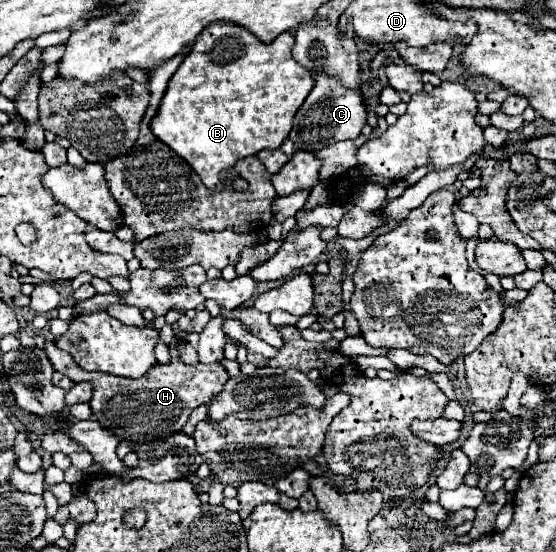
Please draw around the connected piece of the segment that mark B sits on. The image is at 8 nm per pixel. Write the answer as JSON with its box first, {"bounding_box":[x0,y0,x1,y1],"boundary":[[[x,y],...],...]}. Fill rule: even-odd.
{"bounding_box":[150,24,314,188],"boundary":[[[210,24],[200,32],[192,50],[170,78],[160,108],[150,120],[150,130],[158,140],[182,156],[208,188],[226,188],[222,174],[232,172],[240,158],[258,154],[264,148],[278,148],[288,138],[296,110],[314,88],[310,70],[302,68],[292,58],[292,44],[294,36],[290,32],[282,32],[270,44],[264,44],[246,28],[234,24]]]}

